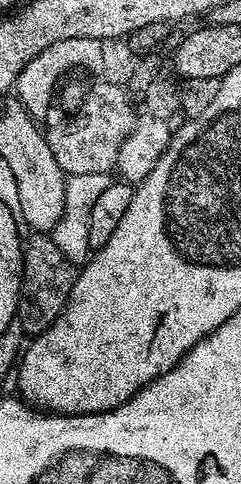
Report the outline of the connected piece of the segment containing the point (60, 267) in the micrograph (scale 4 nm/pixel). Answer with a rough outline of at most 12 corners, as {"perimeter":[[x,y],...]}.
{"perimeter":[[47,233],[23,243],[18,322],[46,332],[78,270]]}

